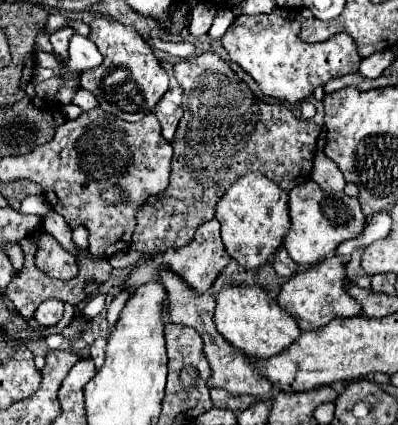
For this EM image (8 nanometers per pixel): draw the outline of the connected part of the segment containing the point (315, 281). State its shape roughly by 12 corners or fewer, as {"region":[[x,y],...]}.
{"region":[[345,260],[291,276],[277,302],[301,330],[359,316]]}

